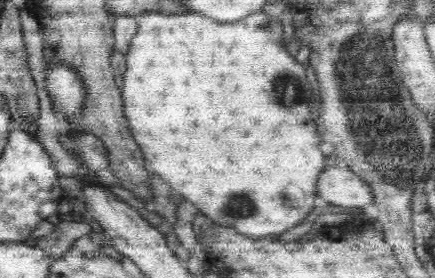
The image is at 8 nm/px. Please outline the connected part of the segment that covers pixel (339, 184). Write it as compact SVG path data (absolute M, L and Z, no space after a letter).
M334 164L320 172L317 195L329 204L345 208L365 207L374 200L373 188L358 173Z

